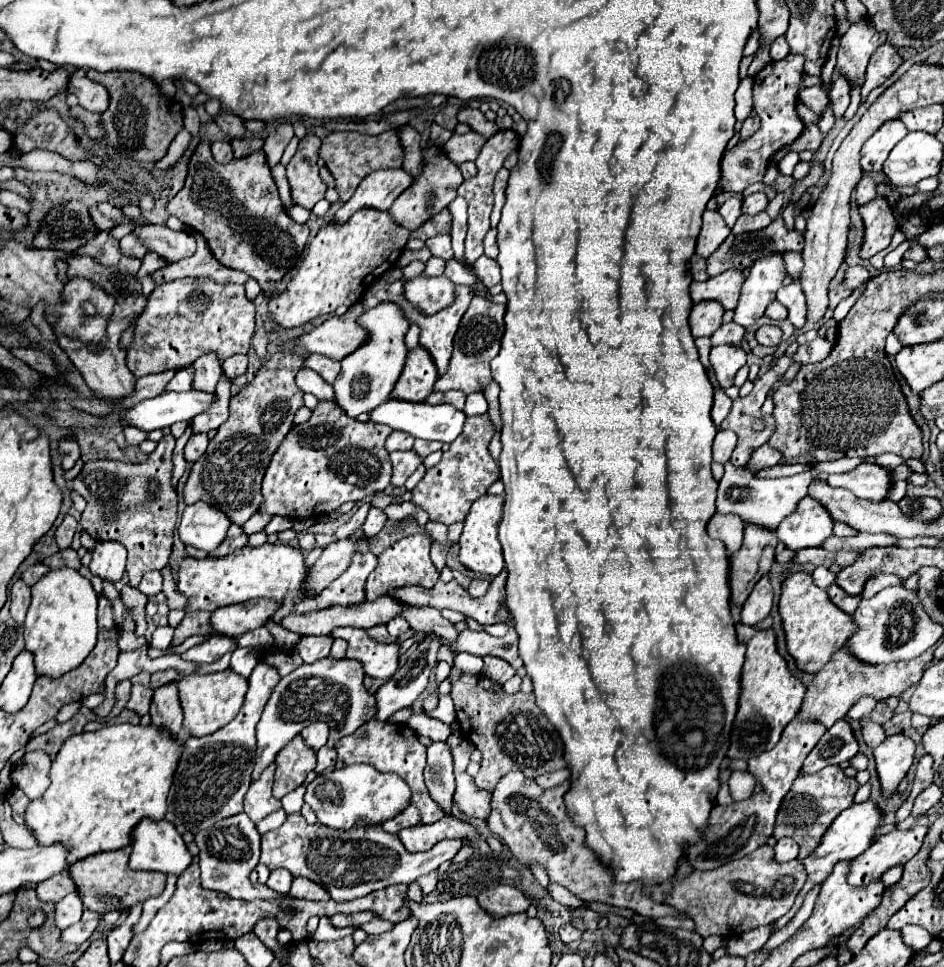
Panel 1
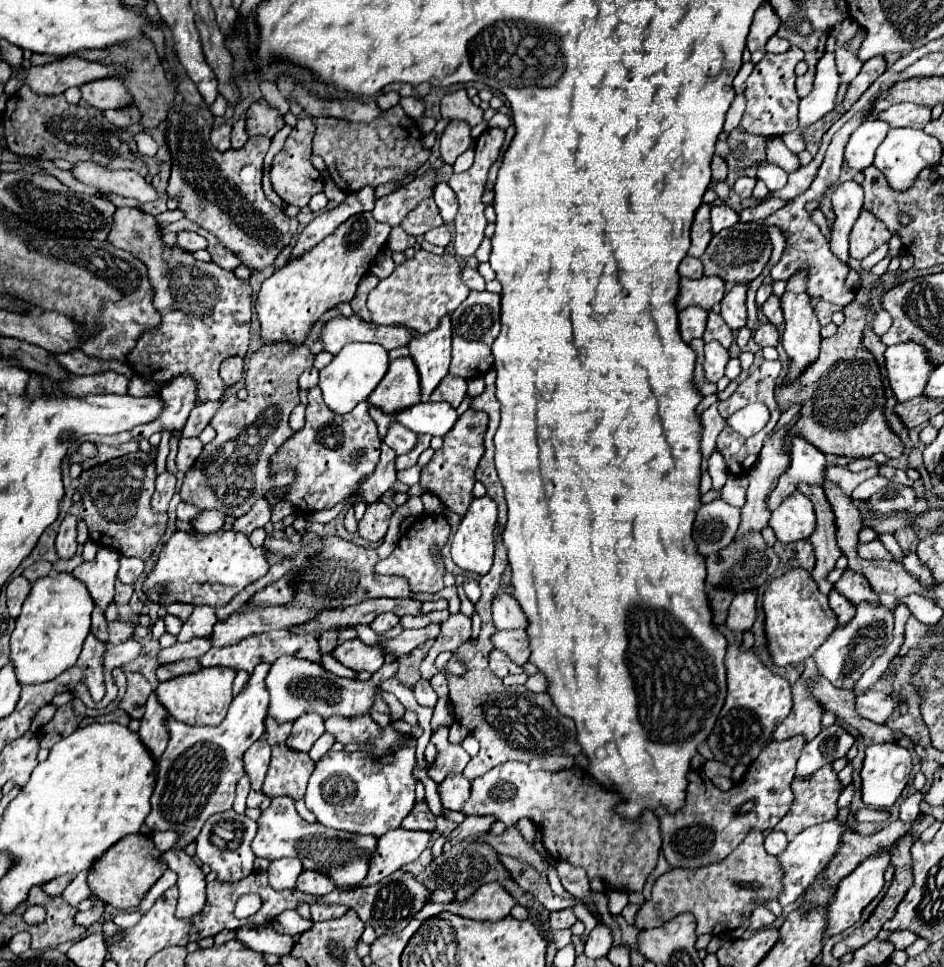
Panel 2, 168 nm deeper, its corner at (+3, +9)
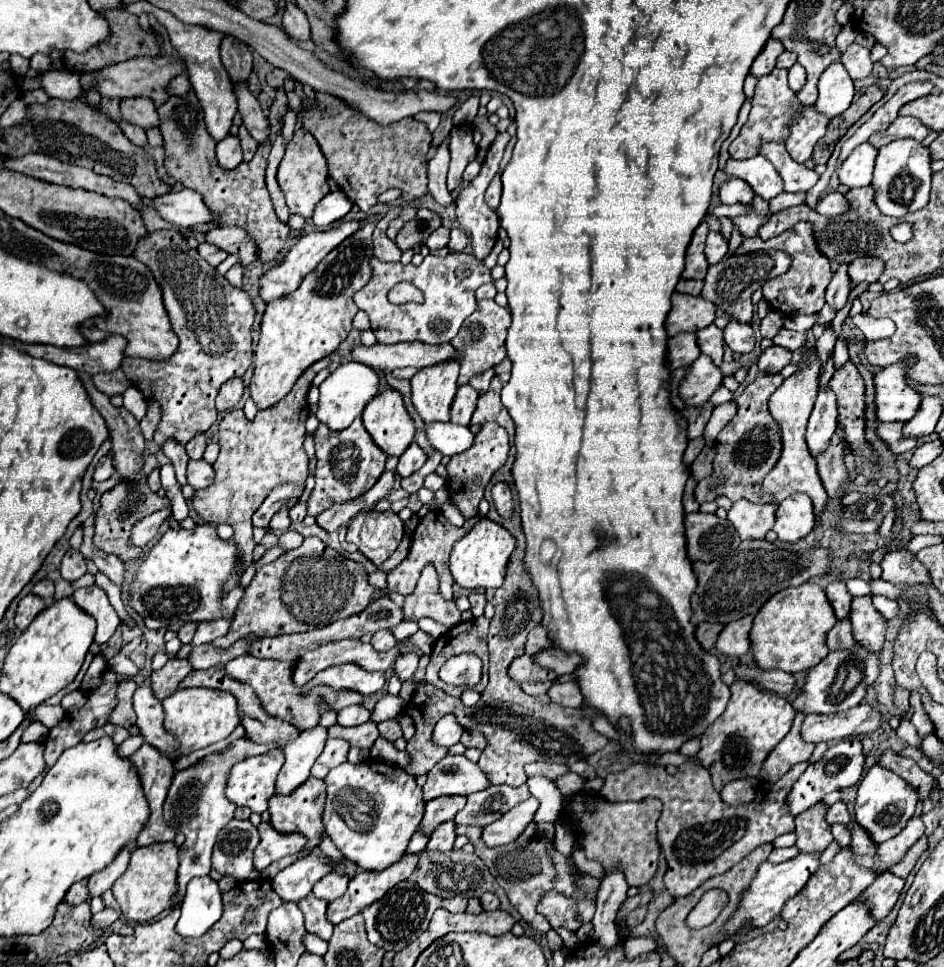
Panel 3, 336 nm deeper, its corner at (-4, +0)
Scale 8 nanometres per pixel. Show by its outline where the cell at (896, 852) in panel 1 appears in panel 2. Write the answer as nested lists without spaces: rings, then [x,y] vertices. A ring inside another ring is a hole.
[[[883,849],[881,853],[865,859],[851,875],[847,875],[847,879],[843,879],[839,883],[839,889],[827,909],[827,925],[825,925],[825,937],[833,937],[843,933],[845,929],[849,929],[851,925],[855,925],[861,917],[861,911],[881,893],[885,881],[883,881],[883,871],[891,865],[891,857],[889,857],[889,849]]]

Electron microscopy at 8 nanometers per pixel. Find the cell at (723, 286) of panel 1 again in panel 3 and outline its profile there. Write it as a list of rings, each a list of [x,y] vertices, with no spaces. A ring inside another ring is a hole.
[[[674,292],[672,296],[672,310],[666,320],[668,336],[676,336],[678,332],[698,332],[714,322],[716,304],[702,296],[680,294]]]

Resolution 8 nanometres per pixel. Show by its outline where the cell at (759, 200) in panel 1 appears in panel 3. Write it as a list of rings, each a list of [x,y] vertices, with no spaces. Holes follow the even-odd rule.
[[[732,178],[720,186],[722,204],[736,204],[736,202],[750,204],[752,198],[754,198],[754,190],[744,180]]]

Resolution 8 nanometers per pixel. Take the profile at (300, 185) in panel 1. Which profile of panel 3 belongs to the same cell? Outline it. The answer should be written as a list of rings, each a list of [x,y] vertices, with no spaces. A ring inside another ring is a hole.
[[[298,128],[278,166],[278,184],[286,196],[286,204],[288,204],[290,212],[310,218],[314,212],[314,206],[330,192],[326,178],[328,178],[326,160],[324,160],[324,154],[322,154],[316,138],[310,132]]]

